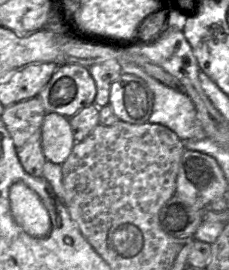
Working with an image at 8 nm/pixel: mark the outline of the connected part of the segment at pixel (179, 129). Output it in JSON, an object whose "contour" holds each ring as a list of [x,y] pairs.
{"contour":[[[120,63],[122,74],[143,79],[153,93],[150,124],[160,124],[173,131],[182,141],[206,138],[197,118],[196,108],[183,90],[172,89],[148,75],[133,63]]]}

